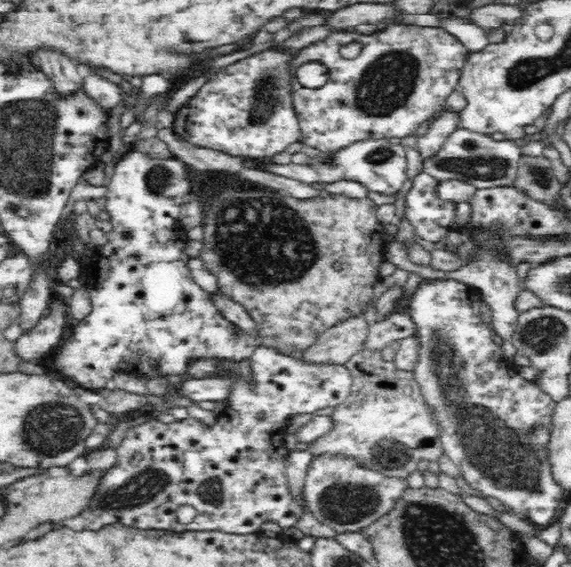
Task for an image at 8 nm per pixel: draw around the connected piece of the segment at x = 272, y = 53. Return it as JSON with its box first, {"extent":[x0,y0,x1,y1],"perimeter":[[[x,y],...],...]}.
{"extent":[173,45,303,158],"perimeter":[[[284,45],[262,50],[233,64],[222,67],[197,90],[197,93],[176,112],[173,130],[182,141],[198,149],[218,150],[234,157],[272,158],[286,148],[303,140],[297,111],[294,109],[294,83],[296,66],[291,61],[300,54],[300,48]]]}

